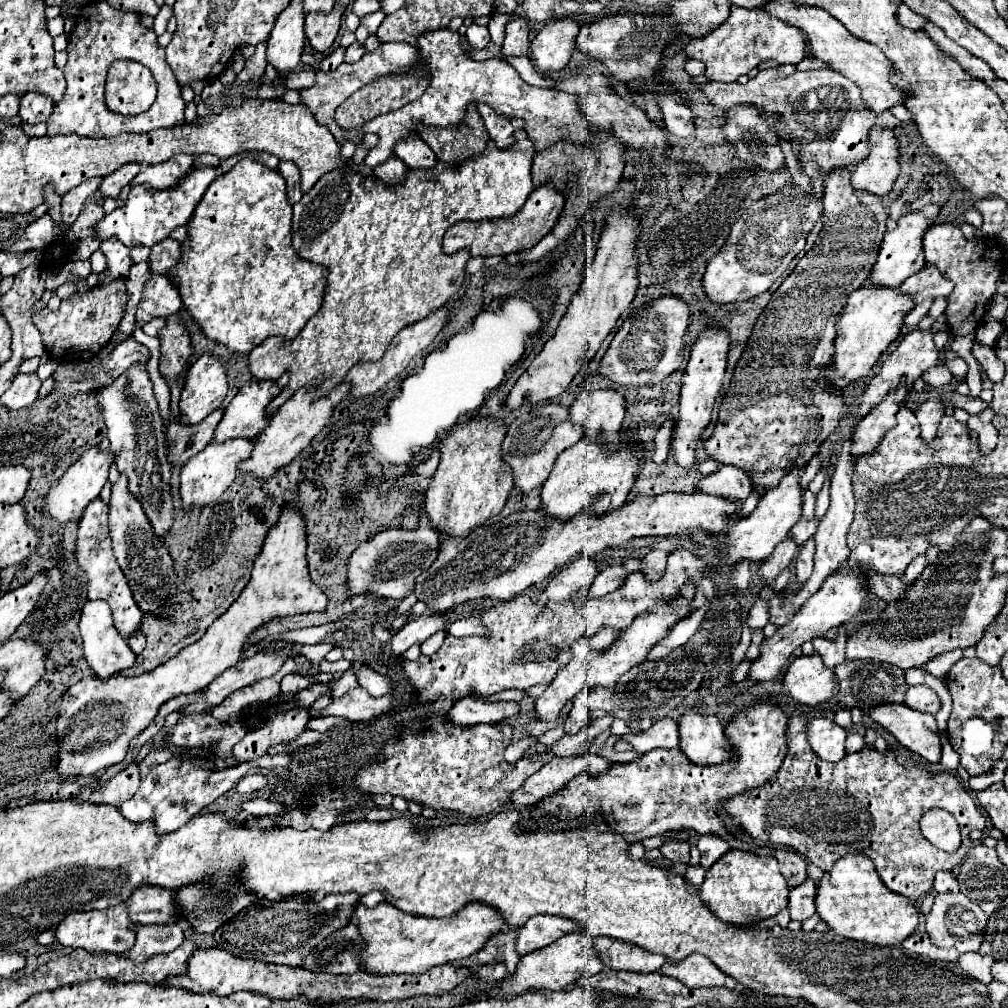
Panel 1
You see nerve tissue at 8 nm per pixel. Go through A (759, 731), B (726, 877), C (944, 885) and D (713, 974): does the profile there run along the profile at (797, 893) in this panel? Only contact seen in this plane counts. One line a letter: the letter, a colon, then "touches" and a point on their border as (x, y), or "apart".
A: touches (799, 884)
B: touches (788, 897)
C: apart
D: apart

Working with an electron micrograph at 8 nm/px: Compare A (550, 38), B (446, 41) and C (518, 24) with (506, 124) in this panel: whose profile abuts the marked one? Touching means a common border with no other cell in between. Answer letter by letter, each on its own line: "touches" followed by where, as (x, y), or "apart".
A: apart
B: touches (503, 115)
C: apart

